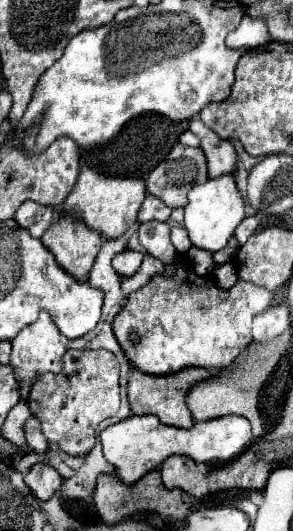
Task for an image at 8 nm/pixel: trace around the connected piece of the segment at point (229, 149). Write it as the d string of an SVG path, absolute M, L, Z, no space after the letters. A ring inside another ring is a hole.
M194 118L190 122L190 130L200 136L200 148L206 154L208 160L208 174L212 178L218 178L222 174L236 174L238 170L238 156L234 146L228 140L222 140L216 132L212 132L200 118Z

